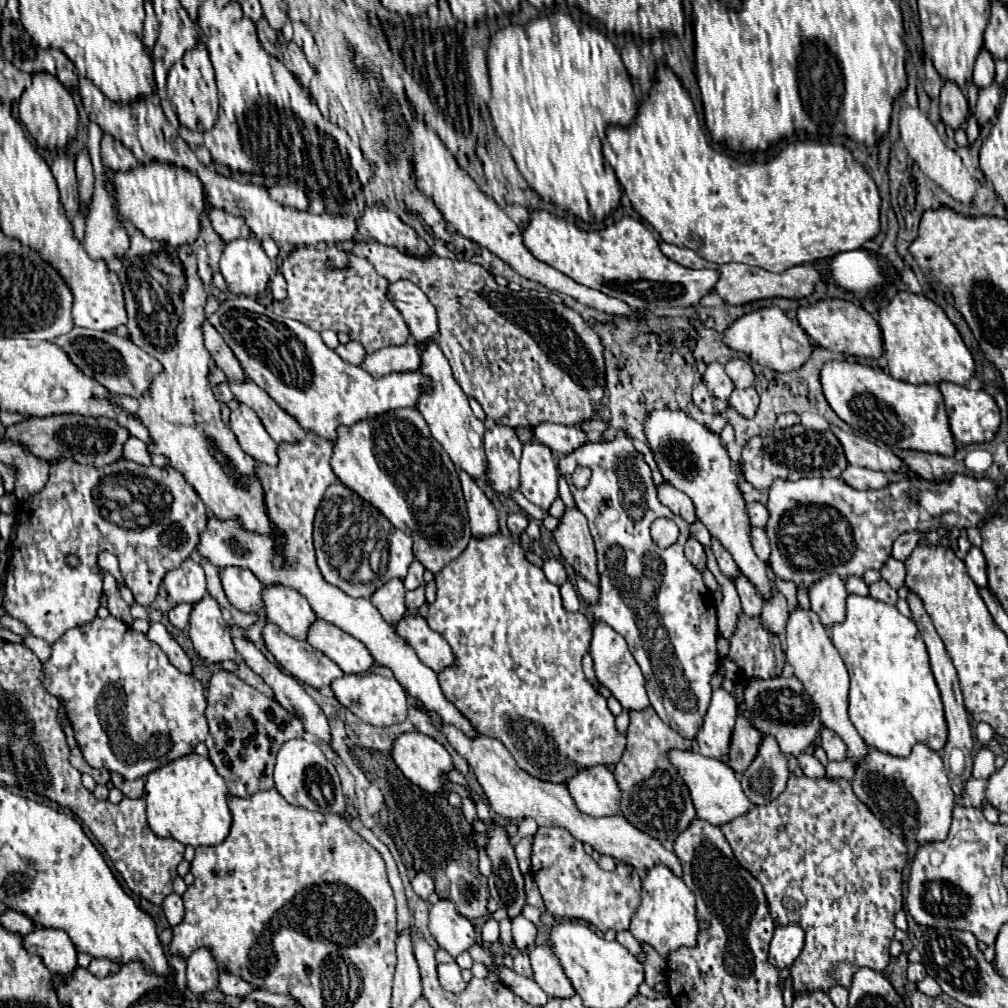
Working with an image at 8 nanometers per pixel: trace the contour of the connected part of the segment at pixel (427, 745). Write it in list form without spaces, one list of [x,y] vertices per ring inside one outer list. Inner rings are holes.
[[[418,732],[402,734],[394,744],[392,758],[408,780],[432,794],[448,796],[444,784],[448,782],[446,774],[454,770],[454,764],[440,742]]]

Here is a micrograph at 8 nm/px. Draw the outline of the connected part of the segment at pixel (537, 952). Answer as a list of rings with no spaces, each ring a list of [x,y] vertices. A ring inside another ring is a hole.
[[[534,946],[530,952],[530,962],[534,968],[536,984],[552,998],[570,998],[574,996],[572,982],[564,974],[560,960],[556,958],[550,946]]]

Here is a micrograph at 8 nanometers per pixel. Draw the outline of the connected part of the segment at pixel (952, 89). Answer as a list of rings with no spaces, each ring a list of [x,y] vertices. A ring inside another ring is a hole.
[[[946,82],[940,92],[940,116],[944,124],[950,126],[952,130],[958,130],[966,120],[966,112],[968,100],[964,92],[954,82]]]

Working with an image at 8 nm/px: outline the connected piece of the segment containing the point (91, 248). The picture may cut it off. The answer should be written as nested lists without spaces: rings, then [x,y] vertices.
[[[90,122],[88,128],[88,152],[92,158],[92,166],[94,166],[94,176],[96,176],[96,188],[94,188],[94,198],[92,204],[88,208],[88,216],[86,216],[86,236],[84,236],[84,250],[88,252],[90,258],[94,260],[110,260],[110,258],[122,258],[128,252],[128,234],[126,228],[120,222],[120,216],[116,214],[114,206],[112,206],[112,198],[106,192],[106,184],[104,184],[104,166],[100,160],[100,140],[102,140],[102,130],[96,122]]]

